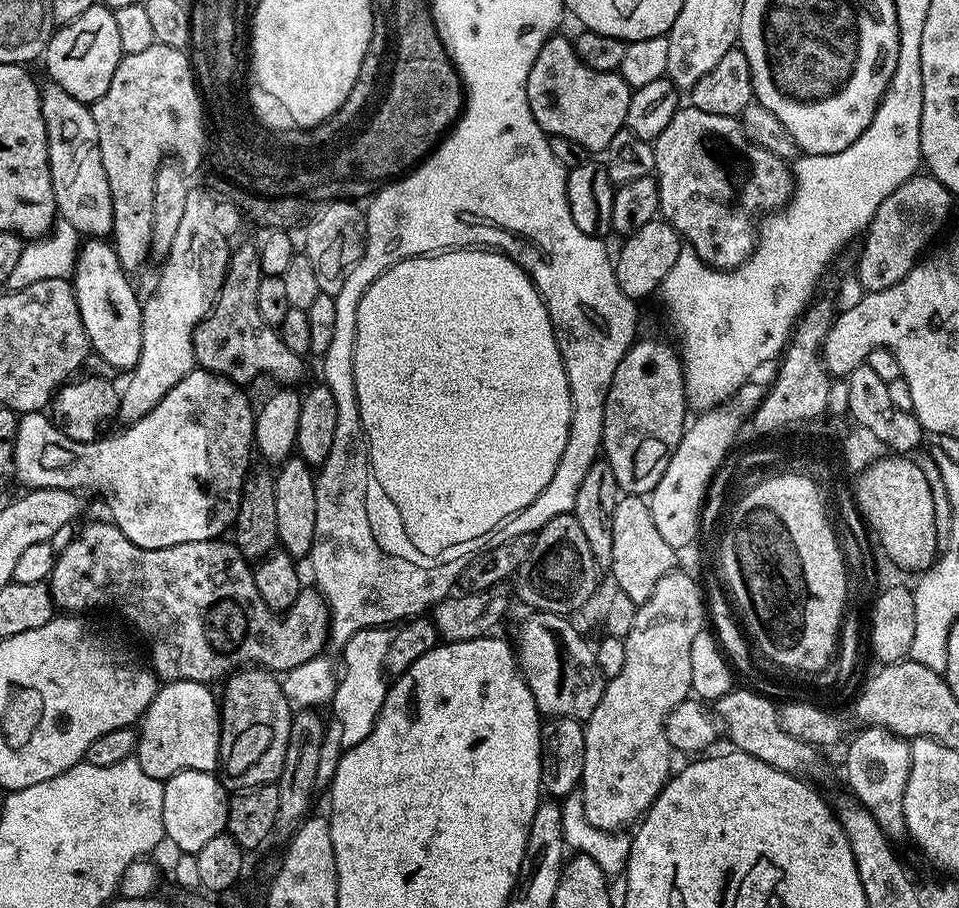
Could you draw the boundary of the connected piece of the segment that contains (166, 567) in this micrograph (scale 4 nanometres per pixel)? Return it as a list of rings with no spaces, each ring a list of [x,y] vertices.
[[[96,520],[93,524],[85,526],[81,532],[77,531],[67,545],[59,549],[56,561],[52,567],[52,574],[46,583],[48,592],[52,595],[53,605],[64,614],[84,614],[87,608],[117,608],[134,627],[140,631],[142,639],[148,643],[148,656],[150,667],[161,681],[193,680],[211,685],[212,680],[223,681],[229,674],[237,671],[241,666],[259,666],[268,669],[273,674],[286,674],[316,656],[321,655],[329,647],[328,630],[332,626],[332,616],[328,612],[328,604],[324,600],[319,588],[315,586],[301,587],[298,598],[294,598],[294,606],[290,606],[282,614],[266,614],[262,594],[258,594],[258,586],[252,580],[253,569],[249,561],[236,549],[236,545],[224,538],[203,540],[202,542],[182,542],[178,546],[166,546],[158,550],[146,550],[142,546],[134,546],[122,534],[122,530],[111,522]]]

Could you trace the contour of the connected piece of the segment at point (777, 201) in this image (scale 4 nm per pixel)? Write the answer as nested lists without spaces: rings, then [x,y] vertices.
[[[691,106],[677,107],[674,118],[670,118],[670,126],[658,134],[658,138],[652,144],[654,150],[654,166],[656,185],[658,186],[658,198],[660,199],[659,215],[668,219],[668,224],[673,228],[675,235],[683,241],[687,247],[696,252],[705,264],[711,265],[717,270],[731,270],[744,264],[752,255],[756,247],[756,237],[758,235],[758,218],[765,214],[771,214],[784,207],[792,198],[794,187],[794,172],[789,161],[782,157],[776,157],[768,149],[756,145],[748,133],[745,132],[741,121],[735,116],[723,116],[722,114],[706,114],[706,110],[698,110]]]

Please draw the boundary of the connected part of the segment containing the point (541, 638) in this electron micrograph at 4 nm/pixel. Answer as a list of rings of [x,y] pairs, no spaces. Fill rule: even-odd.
[[[535,610],[527,614],[529,616],[516,628],[514,647],[536,709],[544,718],[565,716],[587,721],[588,716],[594,714],[594,706],[598,706],[606,683],[596,661],[595,647],[584,641],[583,634],[568,621],[571,619],[567,615]]]

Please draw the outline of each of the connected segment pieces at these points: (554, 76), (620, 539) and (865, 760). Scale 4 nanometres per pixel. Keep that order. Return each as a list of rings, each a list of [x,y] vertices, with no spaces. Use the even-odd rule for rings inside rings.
[[[554,34],[538,50],[526,86],[528,105],[540,129],[549,136],[571,138],[586,146],[589,153],[608,149],[614,134],[625,131],[633,89],[620,77],[619,71],[599,72],[578,58],[571,39]]]
[[[631,494],[621,495],[618,506],[614,510],[614,550],[610,571],[616,579],[615,587],[626,598],[630,598],[638,606],[644,604],[654,594],[654,586],[677,567],[676,552],[673,545],[658,534],[658,526],[654,526],[652,515],[648,509],[648,500],[644,496]]]
[[[865,727],[848,744],[844,752],[844,776],[852,787],[851,795],[862,807],[870,810],[893,841],[905,839],[908,827],[904,821],[904,787],[910,776],[912,746],[902,736],[896,736],[884,728]]]

